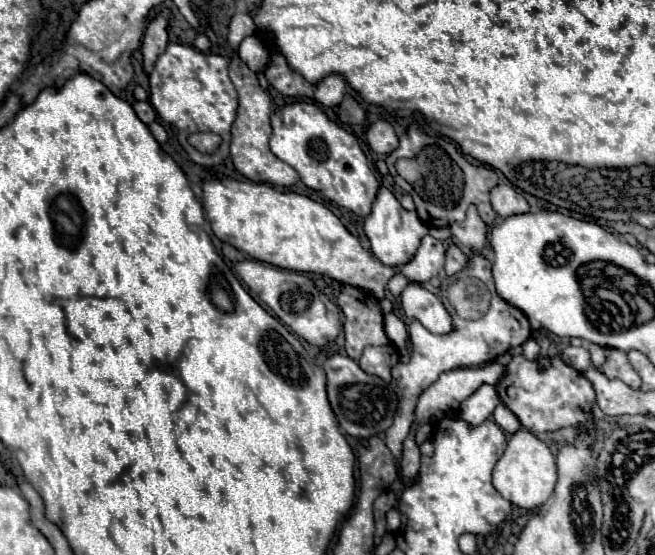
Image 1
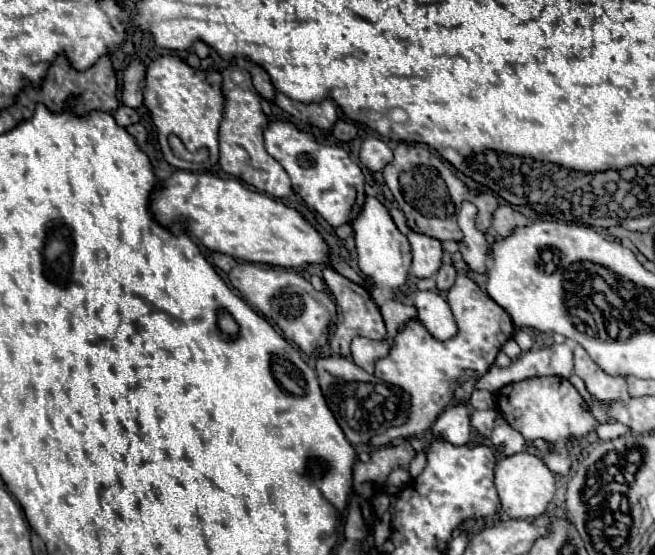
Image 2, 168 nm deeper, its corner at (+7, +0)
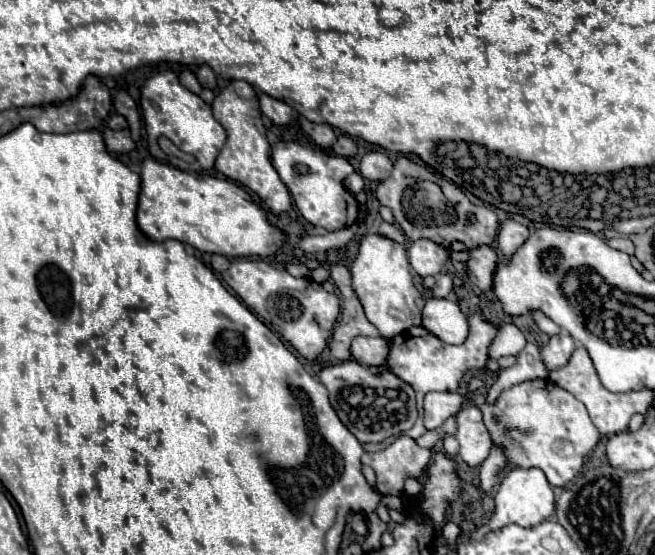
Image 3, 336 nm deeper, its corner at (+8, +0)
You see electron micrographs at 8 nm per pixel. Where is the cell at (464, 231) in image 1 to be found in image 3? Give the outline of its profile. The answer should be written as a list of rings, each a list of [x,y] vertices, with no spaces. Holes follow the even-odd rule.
[[[478,245],[478,247],[468,251],[468,261],[466,261],[468,277],[482,291],[492,289],[492,277],[494,277],[496,261],[498,261],[496,251],[488,245]]]

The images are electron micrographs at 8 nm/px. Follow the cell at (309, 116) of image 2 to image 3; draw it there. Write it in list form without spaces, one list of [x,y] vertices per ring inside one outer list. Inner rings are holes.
[[[300,117],[300,123],[302,123],[302,129],[316,141],[316,145],[320,145],[324,149],[330,149],[332,143],[336,141],[336,133],[334,133],[334,129],[330,125],[312,123],[312,121],[304,119],[304,117]]]

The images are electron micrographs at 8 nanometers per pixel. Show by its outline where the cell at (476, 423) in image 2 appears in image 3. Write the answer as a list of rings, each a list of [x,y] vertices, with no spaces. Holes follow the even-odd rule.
[[[468,403],[456,413],[458,421],[458,431],[456,439],[460,443],[460,457],[470,465],[478,467],[490,453],[492,439],[490,433],[482,421],[482,411]]]

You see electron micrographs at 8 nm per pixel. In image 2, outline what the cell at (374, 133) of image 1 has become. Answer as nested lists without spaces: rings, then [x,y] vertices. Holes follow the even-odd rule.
[[[367,137],[361,145],[359,159],[367,167],[369,173],[377,173],[393,161],[393,151],[383,141],[379,141],[375,137]]]

